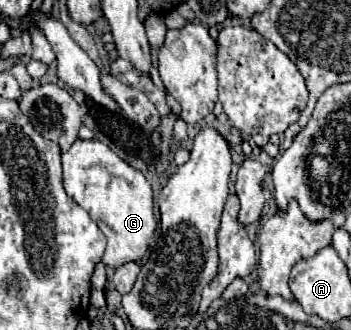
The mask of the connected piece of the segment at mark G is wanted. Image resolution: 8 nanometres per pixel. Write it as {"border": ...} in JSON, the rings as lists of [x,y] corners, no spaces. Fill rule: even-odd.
{"border":[[[96,138],[76,140],[72,148],[62,154],[62,166],[66,194],[90,214],[108,240],[102,262],[110,268],[118,268],[130,260],[140,262],[156,230],[152,186],[144,174],[126,164]]]}

